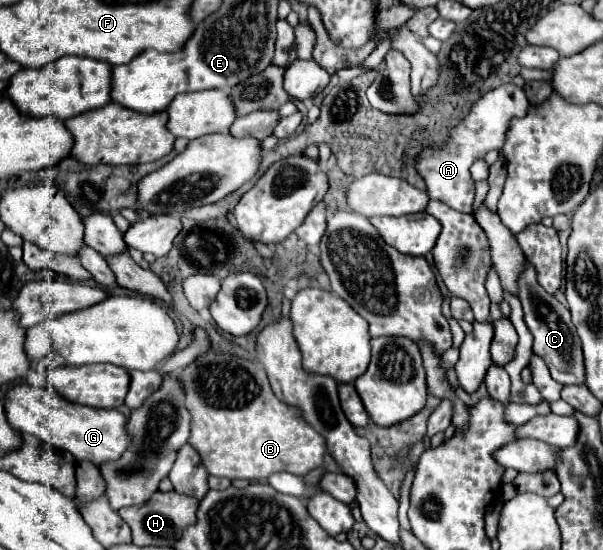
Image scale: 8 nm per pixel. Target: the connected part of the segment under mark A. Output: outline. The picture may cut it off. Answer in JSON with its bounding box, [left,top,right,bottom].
[416,83,530,213]

